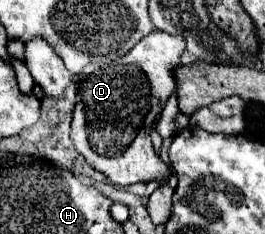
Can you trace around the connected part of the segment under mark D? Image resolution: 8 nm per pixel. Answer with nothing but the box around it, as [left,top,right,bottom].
[72,29,186,185]

